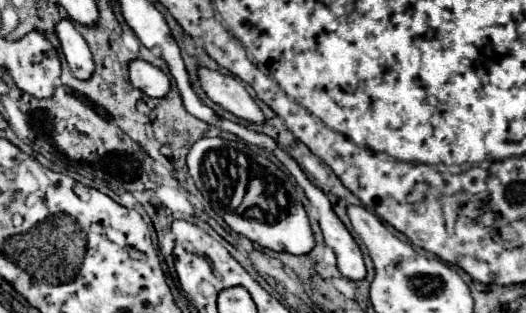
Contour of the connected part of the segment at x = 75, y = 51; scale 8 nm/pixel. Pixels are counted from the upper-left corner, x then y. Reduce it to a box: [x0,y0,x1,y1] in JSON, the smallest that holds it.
[56,19,94,79]

